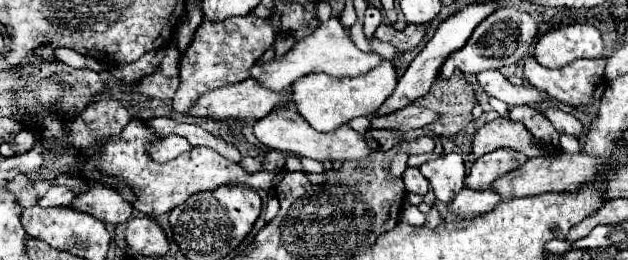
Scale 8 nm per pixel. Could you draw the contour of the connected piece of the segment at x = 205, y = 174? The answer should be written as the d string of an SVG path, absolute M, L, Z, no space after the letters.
M131 119L129 125L123 129L121 137L111 139L103 145L103 151L95 157L85 157L81 155L81 163L77 165L77 169L81 171L81 175L87 181L95 181L95 183L105 183L115 187L117 191L121 191L121 195L125 195L125 199L141 213L147 213L151 217L169 213L173 207L181 205L183 201L187 201L191 195L199 193L199 191L213 191L221 185L229 185L229 183L245 183L249 187L255 189L273 189L279 181L281 175L285 175L285 167L279 171L261 171L261 173L245 173L237 163L227 161L225 157L221 157L217 151L209 149L209 147L193 147L189 151L189 155L179 155L177 159L169 161L169 163L155 163L147 151L145 151L145 141L153 141L157 139L149 127L139 121L139 119Z

